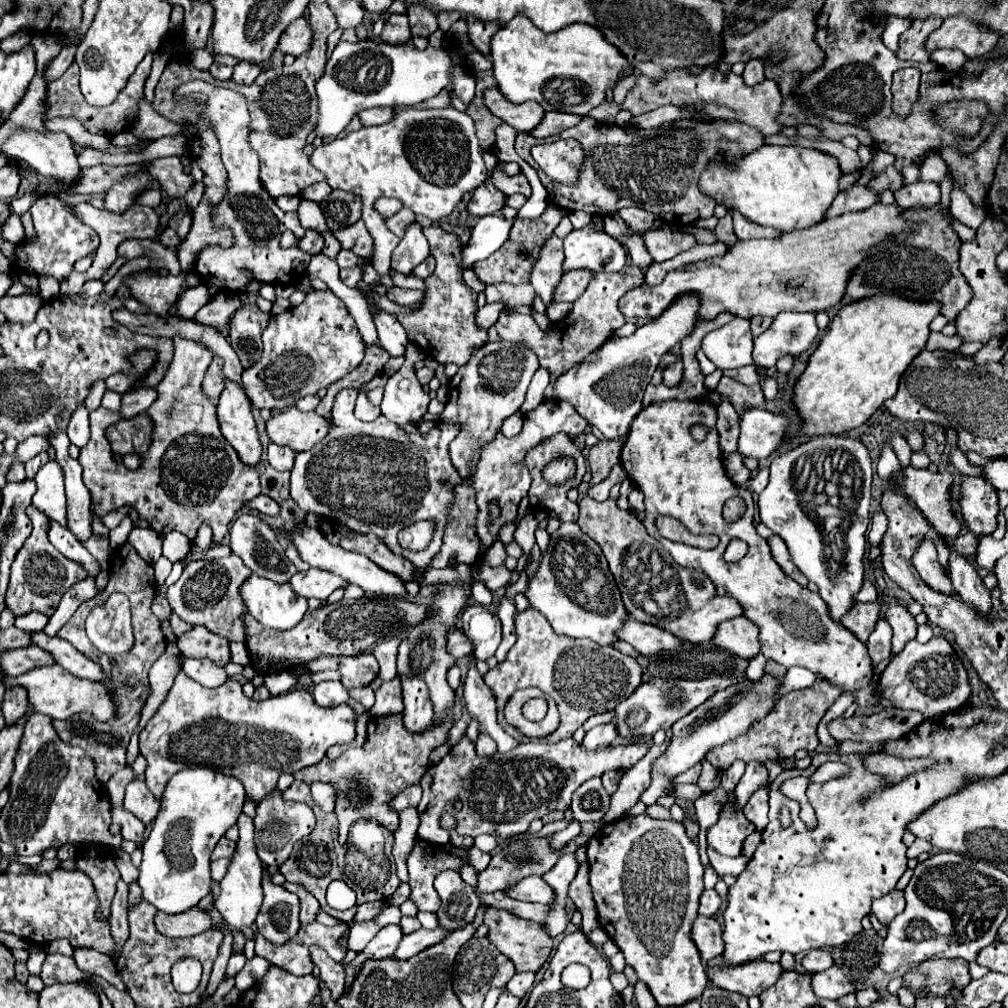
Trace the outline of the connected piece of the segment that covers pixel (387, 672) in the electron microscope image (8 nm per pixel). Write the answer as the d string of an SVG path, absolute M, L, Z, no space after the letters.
M389 638L389 640L381 640L381 644L373 646L373 654L379 660L379 678L383 682L393 680L397 676L395 672L395 660L397 660L397 646L399 646L399 638Z

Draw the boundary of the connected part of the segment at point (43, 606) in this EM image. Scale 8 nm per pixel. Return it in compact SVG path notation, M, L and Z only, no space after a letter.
M29 506L27 508L27 516L29 516L29 520L33 524L33 532L25 540L23 548L19 550L19 554L15 556L15 562L11 566L11 584L9 584L9 590L7 590L5 600L7 600L7 608L15 616L25 614L25 612L31 612L31 610L39 610L39 612L51 616L55 612L61 596L75 582L87 578L87 570L79 562L61 556L61 552L57 552L53 548L53 544L47 538L49 518L43 512L39 512L37 508Z

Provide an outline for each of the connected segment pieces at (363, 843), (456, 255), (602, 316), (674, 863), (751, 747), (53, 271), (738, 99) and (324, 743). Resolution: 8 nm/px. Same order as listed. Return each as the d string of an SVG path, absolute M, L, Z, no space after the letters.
M295 780L285 792L283 792L285 800L297 800L297 802L305 802L307 806L311 806L311 810L317 816L317 824L313 834L309 834L305 840L301 840L301 844L297 844L297 848L293 848L293 856L289 856L289 860L285 864L281 864L281 874L289 880L289 882L297 882L303 888L307 888L309 892L313 892L313 896L317 896L317 900L321 902L323 912L341 918L343 922L351 922L355 916L355 908L349 908L345 912L339 912L335 908L331 908L327 904L326 892L327 886L331 884L331 880L343 880L347 882L347 886L351 886L357 892L357 904L363 902L377 902L377 900L387 900L393 896L393 892L397 890L397 886L401 884L401 880L397 878L395 872L395 860L391 854L393 848L393 834L379 824L373 818L361 818L351 826L349 832L349 840L347 844L339 844L337 842L337 816L335 814L327 814L323 812L311 798L311 790L307 784L301 784L301 780Z
M437 224L429 226L423 230L429 244L431 244L431 254L437 260L437 268L431 278L425 280L427 292L421 308L411 310L411 312L401 312L397 314L399 322L405 326L409 340L417 344L423 352L429 350L431 358L439 360L441 364L453 362L457 366L463 366L471 358L471 348L473 346L483 346L487 342L487 332L479 330L475 326L475 310L477 310L477 292L473 292L461 278L459 278L459 268L461 268L461 242L457 234L449 234L441 230Z
M625 266L617 274L597 274L595 280L589 282L583 296L575 302L569 316L565 320L557 322L555 328L551 328L547 334L539 330L533 316L511 312L509 308L501 310L501 316L495 324L495 328L501 336L501 340L525 342L529 348L533 348L533 352L537 352L539 364L551 372L551 382L553 382L553 376L557 376L557 372L565 372L565 368L573 366L575 362L581 362L589 352L597 350L615 330L619 330L625 324L625 318L621 316L621 312L617 308L617 302L625 292L641 286L643 276L645 276L645 272L637 266Z
M621 816L615 822L605 824L589 840L587 860L591 866L589 884L593 888L599 922L623 952L625 962L635 968L639 980L649 986L657 1004L681 1006L699 998L707 984L707 970L691 938L691 928L697 918L705 868L685 826L675 820L655 820L651 816Z
M829 682L785 694L783 698L779 698L777 708L773 708L773 712L765 720L759 720L757 724L753 724L753 728L749 728L749 732L745 736L731 740L729 744L723 744L721 748L713 748L713 752L709 752L711 764L717 770L727 770L735 760L743 760L743 762L785 760L785 758L791 758L801 748L815 752L819 746L817 724L839 696L841 696L841 688L837 688Z
M51 196L39 198L29 210L35 224L35 238L27 238L15 248L15 266L19 272L35 274L35 276L53 276L57 282L63 282L71 272L73 264L89 254L95 254L99 246L99 236L93 228L81 224L71 212L69 204Z
M707 68L703 74L687 74L687 72L677 72L669 70L667 76L659 84L651 84L651 80L645 80L645 76L637 78L637 84L629 90L625 102L621 108L629 110L633 116L651 112L663 104L675 104L675 106L695 106L703 114L709 116L709 120L737 120L745 122L753 128L757 128L763 136L777 134L781 126L777 124L777 114L781 110L781 92L775 80L765 78L757 86L745 86L743 78L729 72L721 74L717 68Z
M179 672L165 702L149 720L147 728L139 734L139 752L147 758L147 788L157 800L161 800L165 784L177 772L185 768L211 768L237 776L237 780L243 782L247 796L259 804L259 800L263 800L277 786L277 780L283 772L295 772L299 768L317 764L333 744L351 744L357 734L357 718L357 712L349 704L341 704L337 708L317 706L313 696L303 688L293 688L275 698L255 702L243 694L237 680L229 678L219 688L205 688Z

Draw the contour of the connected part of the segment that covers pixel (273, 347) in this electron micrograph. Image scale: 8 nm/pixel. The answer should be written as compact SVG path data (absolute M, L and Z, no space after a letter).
M311 292L307 294L305 302L285 310L279 316L271 316L269 326L263 332L263 358L247 368L241 374L241 386L255 408L269 408L269 410L283 410L295 406L295 402L307 394L317 394L321 388L327 388L341 376L345 376L351 368L355 368L363 360L365 342L355 326L355 320L347 312L345 304L331 292Z

